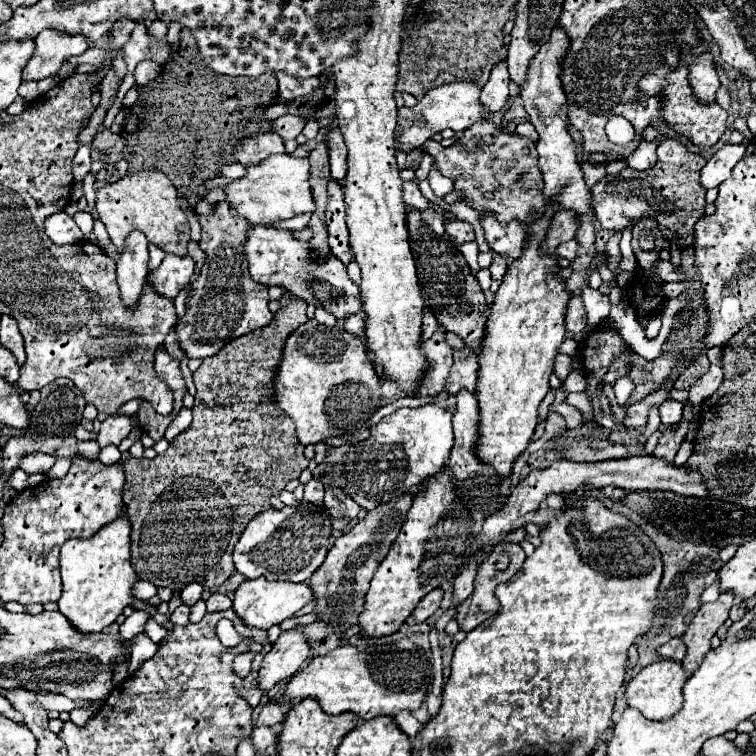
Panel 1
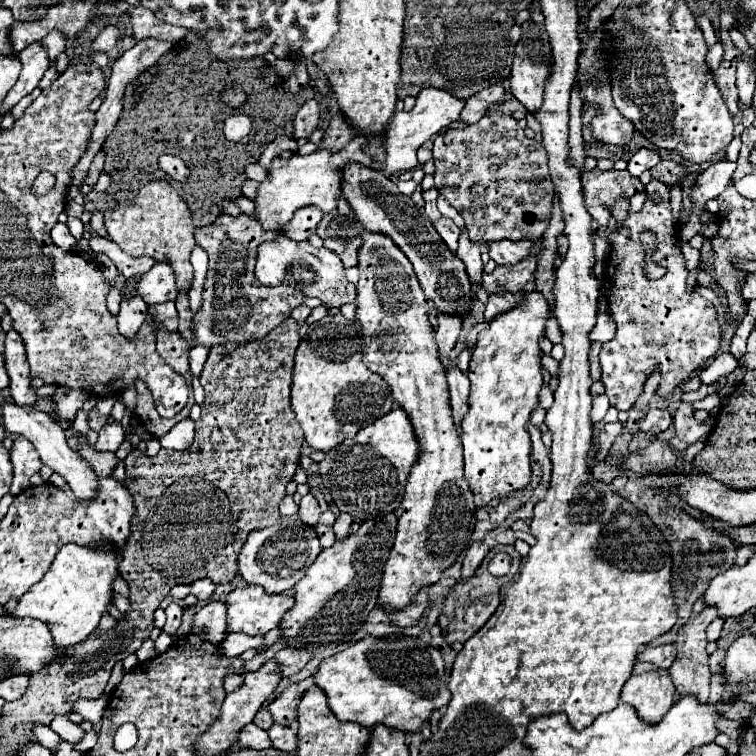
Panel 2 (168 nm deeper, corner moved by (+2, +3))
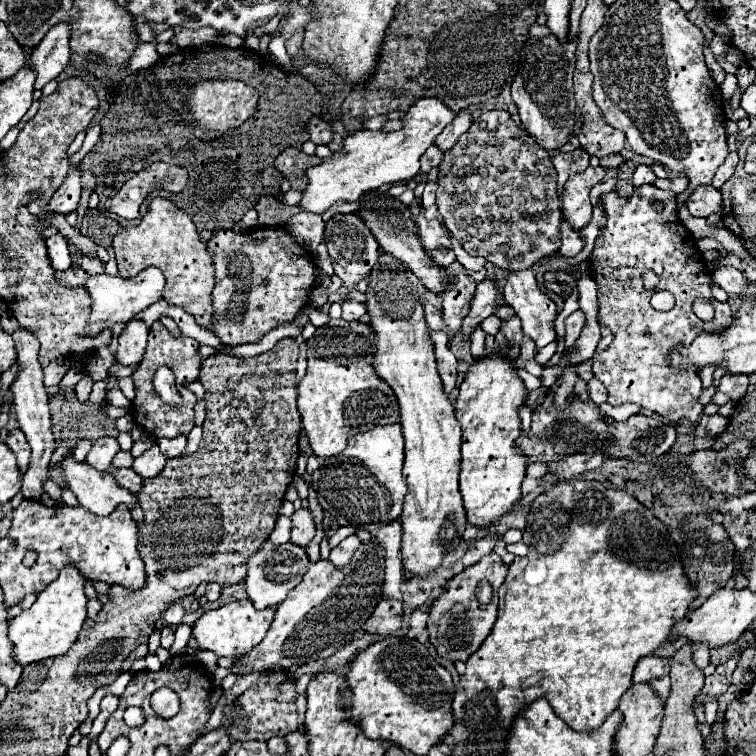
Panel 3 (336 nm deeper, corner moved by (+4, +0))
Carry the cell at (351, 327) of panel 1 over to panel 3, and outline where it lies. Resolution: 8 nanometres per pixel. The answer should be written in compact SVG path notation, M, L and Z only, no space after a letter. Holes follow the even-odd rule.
M355 300L343 302L343 318L345 320L357 320L357 318L361 318L365 314L367 314L367 306L365 304L359 304Z

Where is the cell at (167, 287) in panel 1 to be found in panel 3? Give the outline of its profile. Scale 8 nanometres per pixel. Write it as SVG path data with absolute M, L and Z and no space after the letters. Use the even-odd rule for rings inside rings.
M147 268L147 270L139 272L139 276L133 280L121 280L119 276L107 276L107 274L89 276L85 282L85 288L91 296L91 316L89 316L87 328L83 330L83 336L95 338L101 332L111 330L113 324L117 324L117 322L121 322L121 324L129 322L135 314L139 314L147 306L155 304L157 300L161 300L163 286L165 286L165 276L159 268Z

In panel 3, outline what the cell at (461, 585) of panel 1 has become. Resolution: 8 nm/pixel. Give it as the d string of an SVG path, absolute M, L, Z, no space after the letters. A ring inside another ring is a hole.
M487 534L487 536L483 536L481 540L475 540L475 542L469 546L469 550L465 552L463 564L465 564L465 566L473 566L473 564L479 562L483 556L491 554L497 540L499 540L497 534Z

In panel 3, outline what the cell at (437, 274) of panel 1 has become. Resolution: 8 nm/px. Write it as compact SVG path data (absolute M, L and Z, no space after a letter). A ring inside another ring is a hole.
M367 192L361 200L361 212L359 216L365 220L365 224L369 226L369 230L373 232L373 236L377 236L377 242L381 244L381 248L389 254L393 254L395 258L399 258L403 264L407 264L413 274L423 282L425 288L433 290L435 294L441 294L443 290L443 282L449 282L451 278L443 272L443 268L435 266L433 260L429 260L429 256L425 256L425 250L421 248L421 240L417 240L417 228L413 224L411 212L405 204L401 204L397 198L391 198L387 192Z

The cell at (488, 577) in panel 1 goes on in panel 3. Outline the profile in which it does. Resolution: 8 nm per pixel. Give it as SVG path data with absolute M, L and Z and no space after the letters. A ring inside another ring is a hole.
M489 554L481 562L465 568L461 574L453 576L445 584L445 592L431 604L429 618L427 618L427 632L429 632L429 642L433 644L435 652L449 660L449 662L467 662L473 652L479 650L483 640L489 636L493 630L493 624L497 620L497 596L489 604L479 604L475 598L475 588L481 580L487 580L493 586L493 594L497 594L497 588L503 584L507 576L509 566L503 564L501 556Z

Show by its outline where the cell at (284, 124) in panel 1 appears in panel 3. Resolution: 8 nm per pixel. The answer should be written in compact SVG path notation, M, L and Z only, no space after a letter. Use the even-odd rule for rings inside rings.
M317 116L309 122L307 132L309 132L309 138L311 138L315 144L329 144L331 138L333 138L331 124L325 122L325 120L321 120L321 118L317 118Z

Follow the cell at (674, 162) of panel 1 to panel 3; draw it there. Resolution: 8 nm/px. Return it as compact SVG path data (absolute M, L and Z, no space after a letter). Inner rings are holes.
M587 166L587 170L569 176L569 180L563 186L563 194L561 194L561 212L563 218L575 228L581 230L589 220L591 220L591 212L593 206L589 202L589 190L601 182L605 176L605 168L603 166Z

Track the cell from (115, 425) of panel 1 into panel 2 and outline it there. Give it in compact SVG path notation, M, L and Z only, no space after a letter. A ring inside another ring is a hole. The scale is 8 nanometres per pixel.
M109 421L99 431L99 441L95 443L95 449L97 451L117 451L119 445L123 443L123 439L125 439L125 431L123 431L121 423Z

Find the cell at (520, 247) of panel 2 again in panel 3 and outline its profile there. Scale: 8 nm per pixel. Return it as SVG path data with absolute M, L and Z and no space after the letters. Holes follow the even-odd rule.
M531 270L509 272L505 300L519 316L523 334L529 336L537 348L555 342L555 304L539 290Z

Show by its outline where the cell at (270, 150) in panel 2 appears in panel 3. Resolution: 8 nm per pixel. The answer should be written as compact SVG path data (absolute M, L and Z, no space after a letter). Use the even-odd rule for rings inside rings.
M287 148L287 150L283 150L277 156L275 168L291 182L291 188L293 190L299 190L301 192L307 186L307 178L303 176L305 170L309 166L319 164L319 162L321 162L321 158L317 158L317 156L307 156L301 150L297 150L297 148Z

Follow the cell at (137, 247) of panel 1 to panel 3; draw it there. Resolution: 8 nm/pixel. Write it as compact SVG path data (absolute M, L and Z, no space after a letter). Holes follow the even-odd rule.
M129 320L125 324L123 334L119 336L117 348L117 362L125 366L137 366L143 360L145 346L147 346L147 326L141 320Z

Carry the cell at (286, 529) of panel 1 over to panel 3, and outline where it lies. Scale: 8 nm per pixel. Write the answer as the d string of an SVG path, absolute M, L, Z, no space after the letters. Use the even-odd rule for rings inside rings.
M267 540L265 542L265 548L261 552L257 552L257 556L251 556L249 558L249 564L247 564L245 588L247 588L249 600L253 602L253 606L257 610L265 610L265 608L273 608L273 606L281 604L285 600L287 592L293 590L301 582L301 578L307 572L309 564L311 562L307 558L305 548L295 546L291 542L281 544L281 546L275 546L275 544L271 544Z

